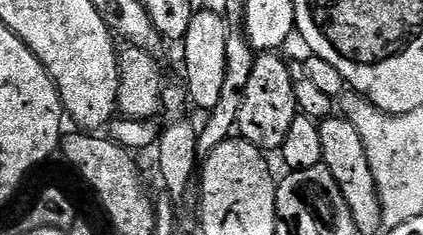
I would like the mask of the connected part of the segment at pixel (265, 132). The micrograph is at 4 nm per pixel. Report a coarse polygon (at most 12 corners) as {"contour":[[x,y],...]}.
{"contour":[[278,53],[255,58],[237,134],[263,153],[300,114]]}

